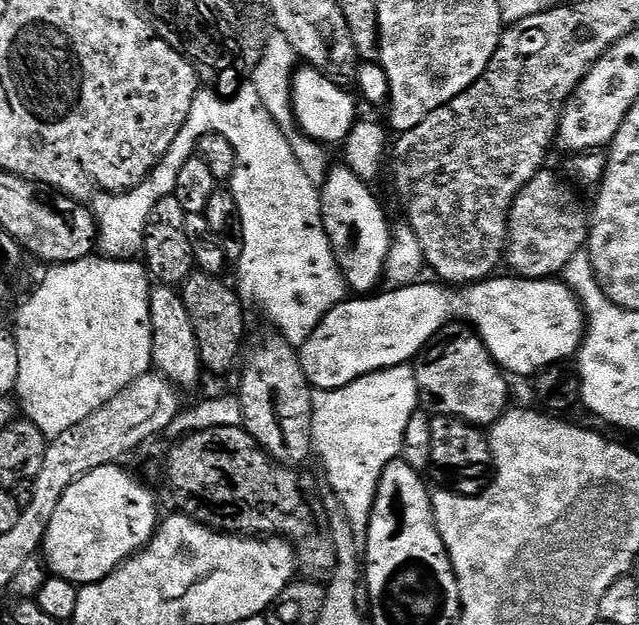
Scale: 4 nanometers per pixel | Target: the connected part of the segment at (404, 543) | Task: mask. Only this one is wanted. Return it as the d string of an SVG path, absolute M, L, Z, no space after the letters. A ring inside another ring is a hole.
M403 461L389 463L381 476L379 490L375 493L375 506L371 509L365 550L375 550L375 542L383 542L387 550L403 550L399 558L407 558L407 566L419 566L419 562L427 558L427 554L423 554L423 542L431 542L427 534L438 534L435 542L442 542L439 554L447 554L447 549L435 527L429 486L419 479L418 472L409 463ZM387 534L399 534L399 538L387 538ZM403 534L407 534L407 538L403 538ZM391 542L395 542L395 546L391 546Z

